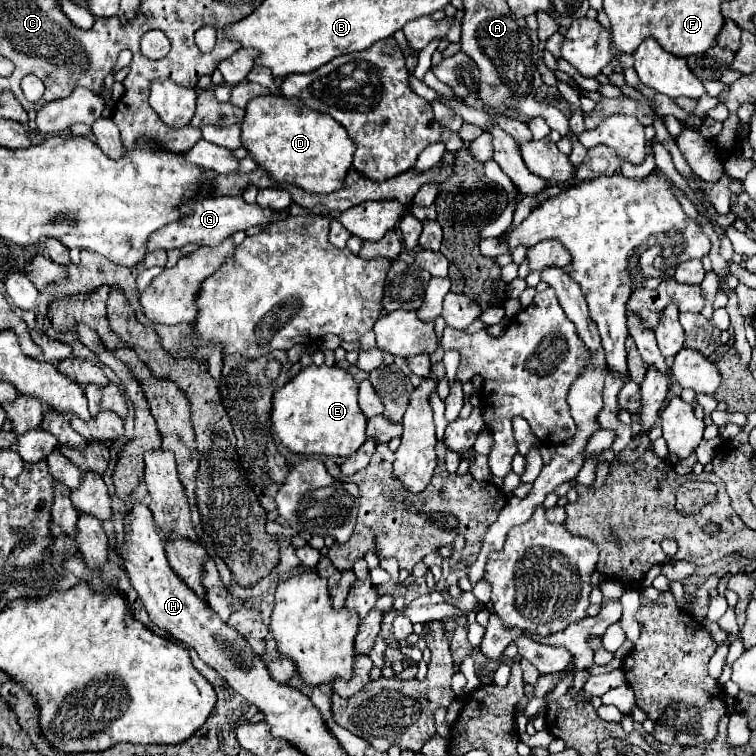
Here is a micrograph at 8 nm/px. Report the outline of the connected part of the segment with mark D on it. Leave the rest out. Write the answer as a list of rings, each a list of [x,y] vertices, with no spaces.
[[[272,93],[254,97],[246,105],[246,117],[242,121],[242,143],[250,151],[254,161],[266,171],[270,171],[274,179],[278,179],[280,183],[298,185],[310,193],[330,193],[342,189],[354,155],[354,143],[350,143],[346,129],[338,121],[334,121],[330,115],[312,111],[300,99],[286,99]]]

